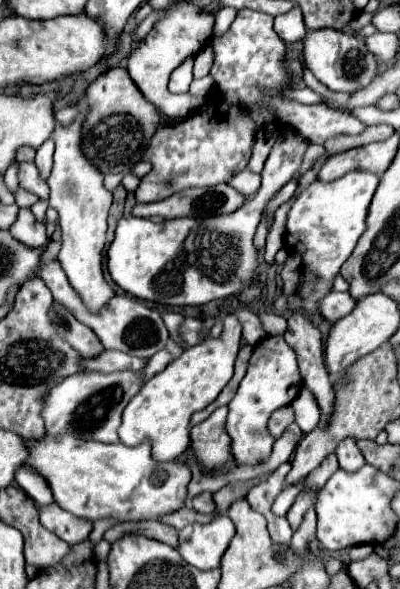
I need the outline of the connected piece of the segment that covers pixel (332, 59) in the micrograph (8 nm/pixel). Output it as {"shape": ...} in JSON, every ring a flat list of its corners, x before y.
{"shape":[[336,29,310,31,304,39,304,61,318,81,332,91,356,93,378,75,378,59,368,51,366,43]]}

